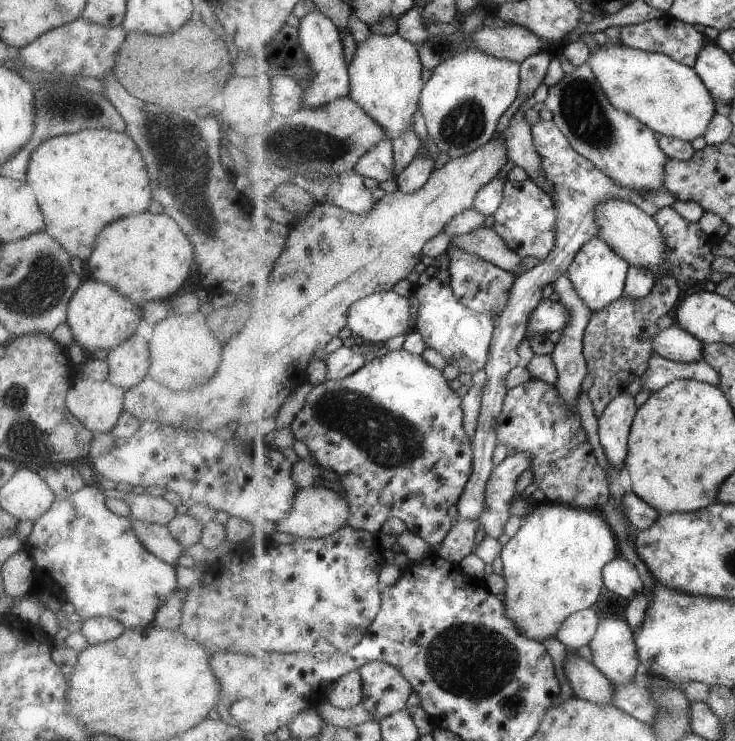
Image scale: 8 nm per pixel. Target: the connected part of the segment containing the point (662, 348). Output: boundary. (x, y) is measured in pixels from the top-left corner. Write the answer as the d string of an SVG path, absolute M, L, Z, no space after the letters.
M678 324L661 331L653 343L654 352L672 361L694 363L704 359L705 343Z

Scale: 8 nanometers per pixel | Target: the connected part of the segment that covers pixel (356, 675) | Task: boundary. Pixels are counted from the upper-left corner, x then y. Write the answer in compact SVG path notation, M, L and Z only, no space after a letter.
M358 669L343 675L328 688L327 700L340 709L350 709L362 702L364 686Z

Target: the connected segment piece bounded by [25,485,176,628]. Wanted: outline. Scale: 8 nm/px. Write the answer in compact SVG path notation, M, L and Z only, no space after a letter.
M83 485L77 492L74 492L66 499L55 499L53 504L47 509L47 512L44 512L37 520L34 520L31 532L25 540L25 546L30 552L37 568L41 568L46 574L50 574L51 580L55 582L55 586L63 592L65 600L68 600L68 602L74 606L75 613L81 616L83 621L93 617L109 617L118 620L124 628L143 628L153 624L154 616L159 605L163 604L163 602L171 596L171 593L176 590L176 568L163 562L163 560L159 560L154 554L151 554L151 552L149 552L135 536L130 518L117 516L117 514L109 511L105 507L105 496L103 495L103 491L92 485Z

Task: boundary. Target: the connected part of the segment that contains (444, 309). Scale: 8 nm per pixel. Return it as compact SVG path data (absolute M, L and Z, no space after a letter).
M444 252L438 259L438 263L424 270L415 284L419 313L414 330L422 336L427 348L441 352L459 372L473 374L485 368L490 359L497 319L490 311L476 311L458 299L454 291L448 252Z

